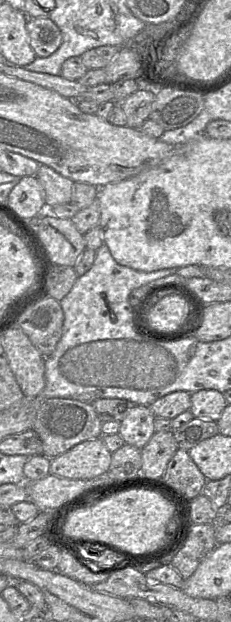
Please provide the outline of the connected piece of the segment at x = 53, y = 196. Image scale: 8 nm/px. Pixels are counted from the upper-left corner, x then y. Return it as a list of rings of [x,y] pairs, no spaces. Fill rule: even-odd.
[[[41,165],[36,173],[45,193],[46,208],[66,204],[71,201],[74,182],[60,175],[54,169]]]

